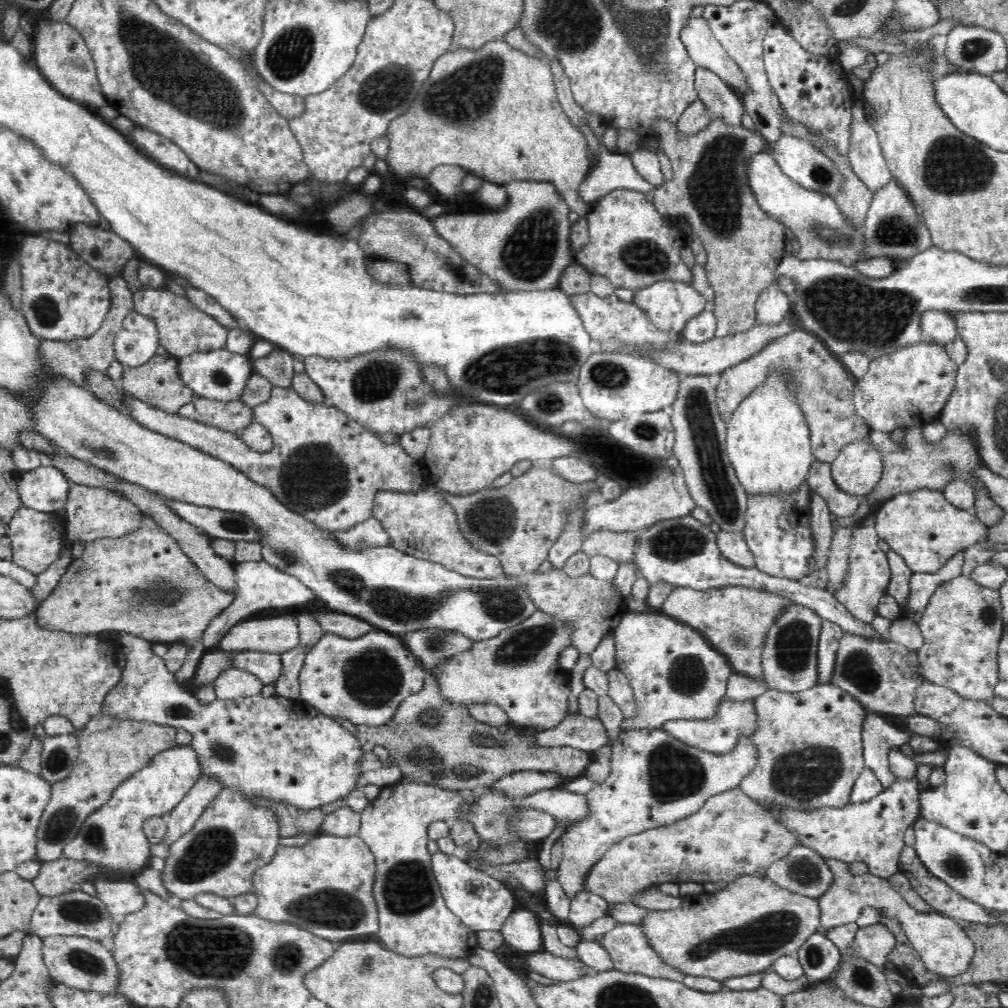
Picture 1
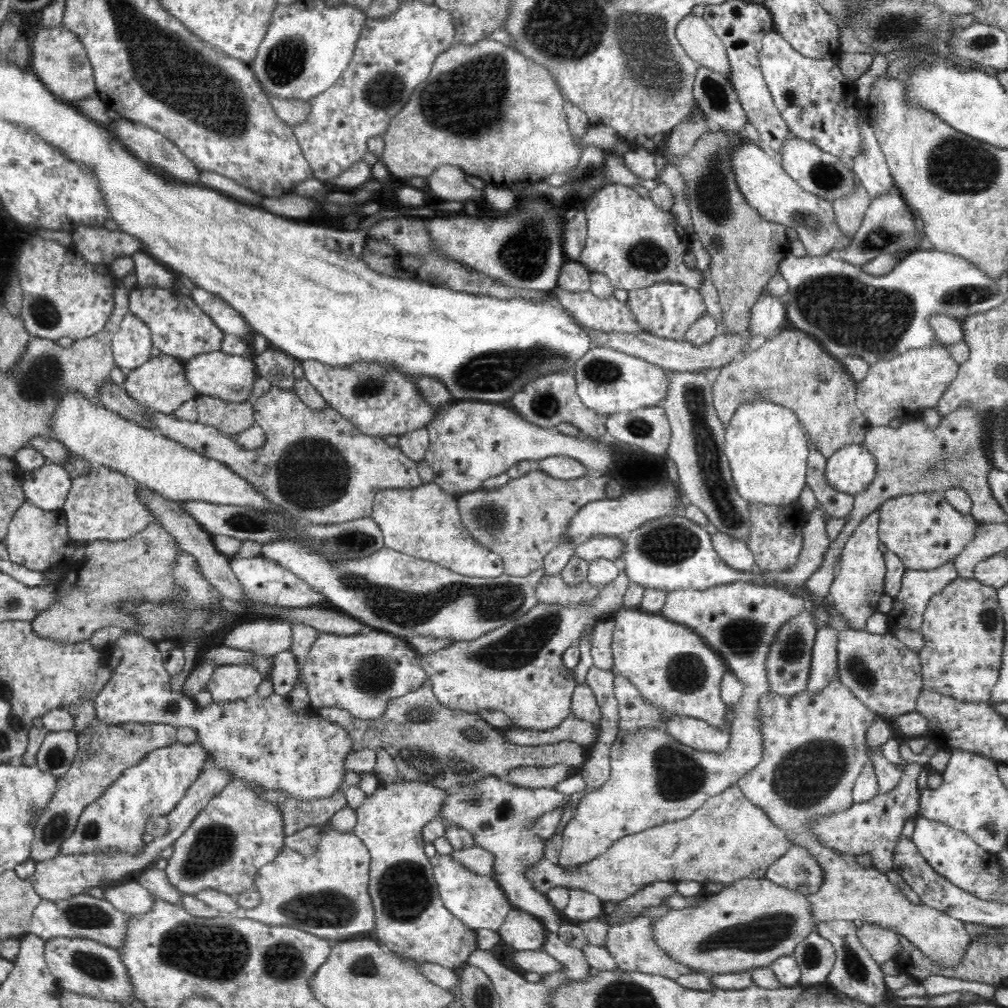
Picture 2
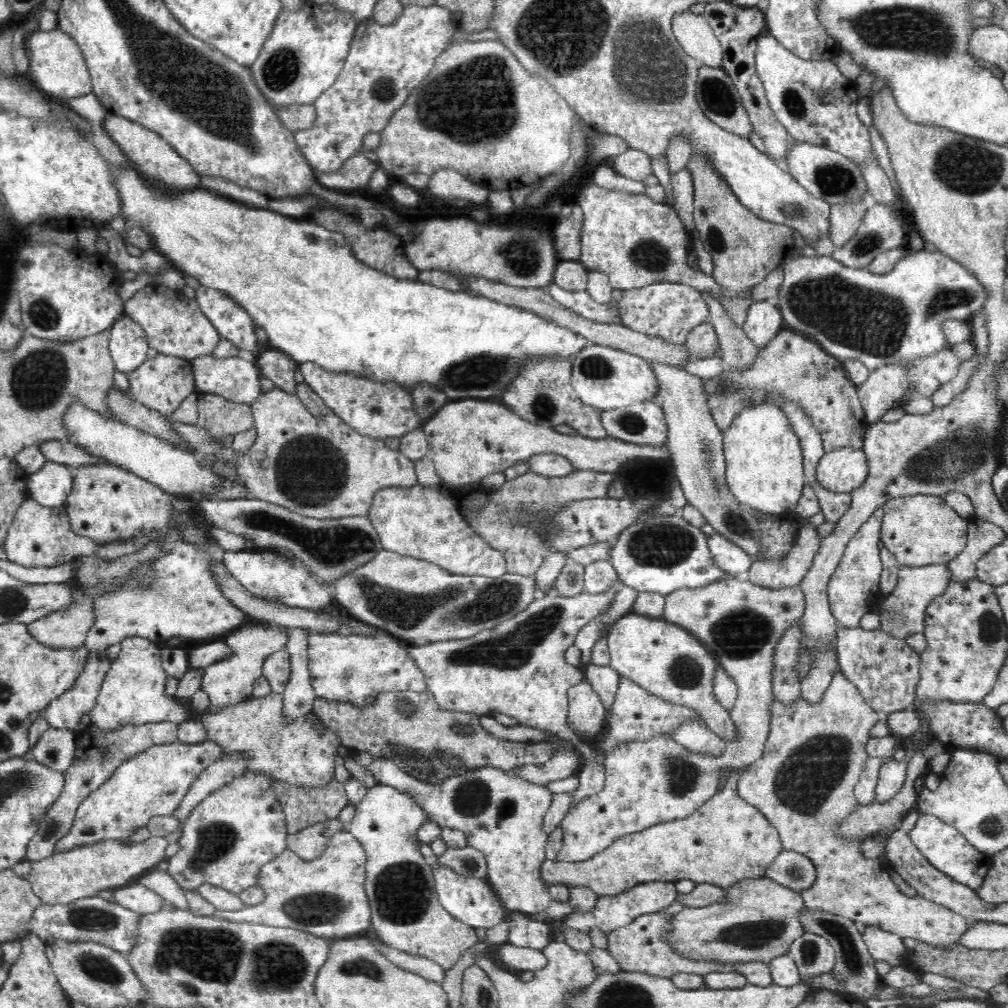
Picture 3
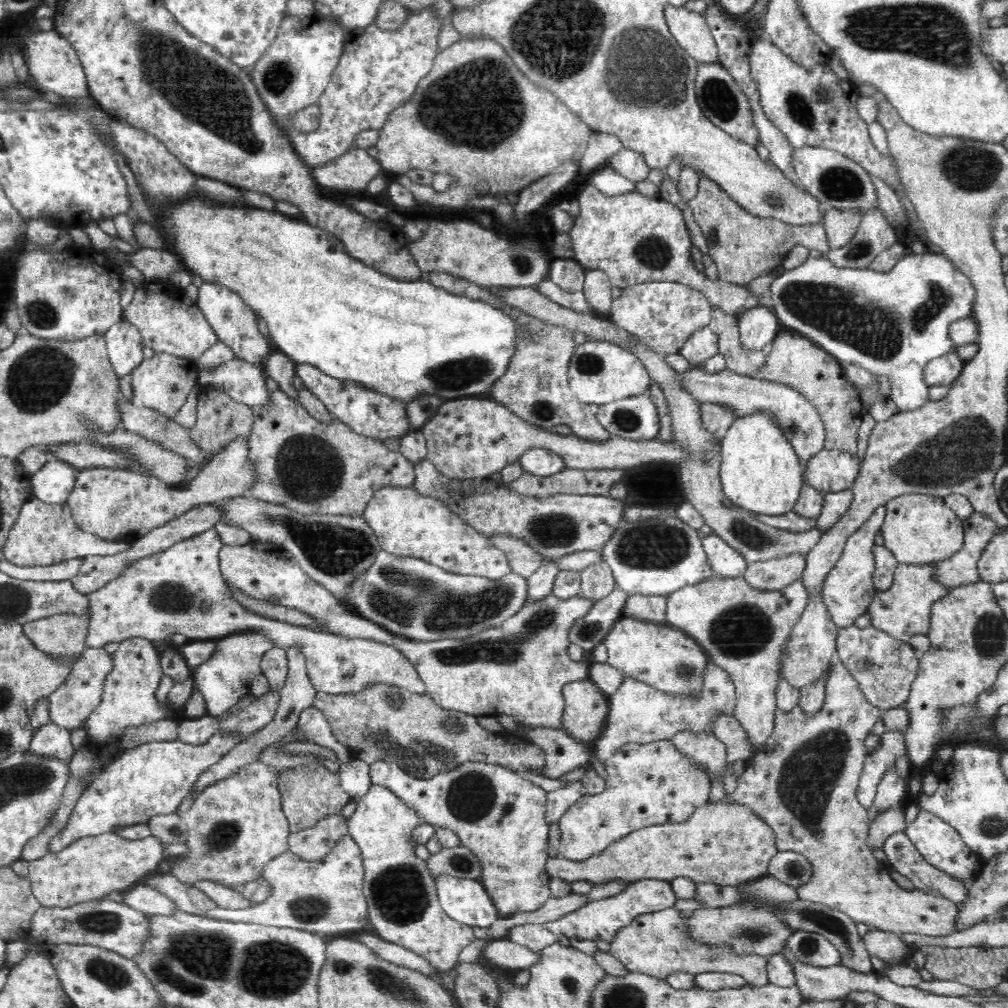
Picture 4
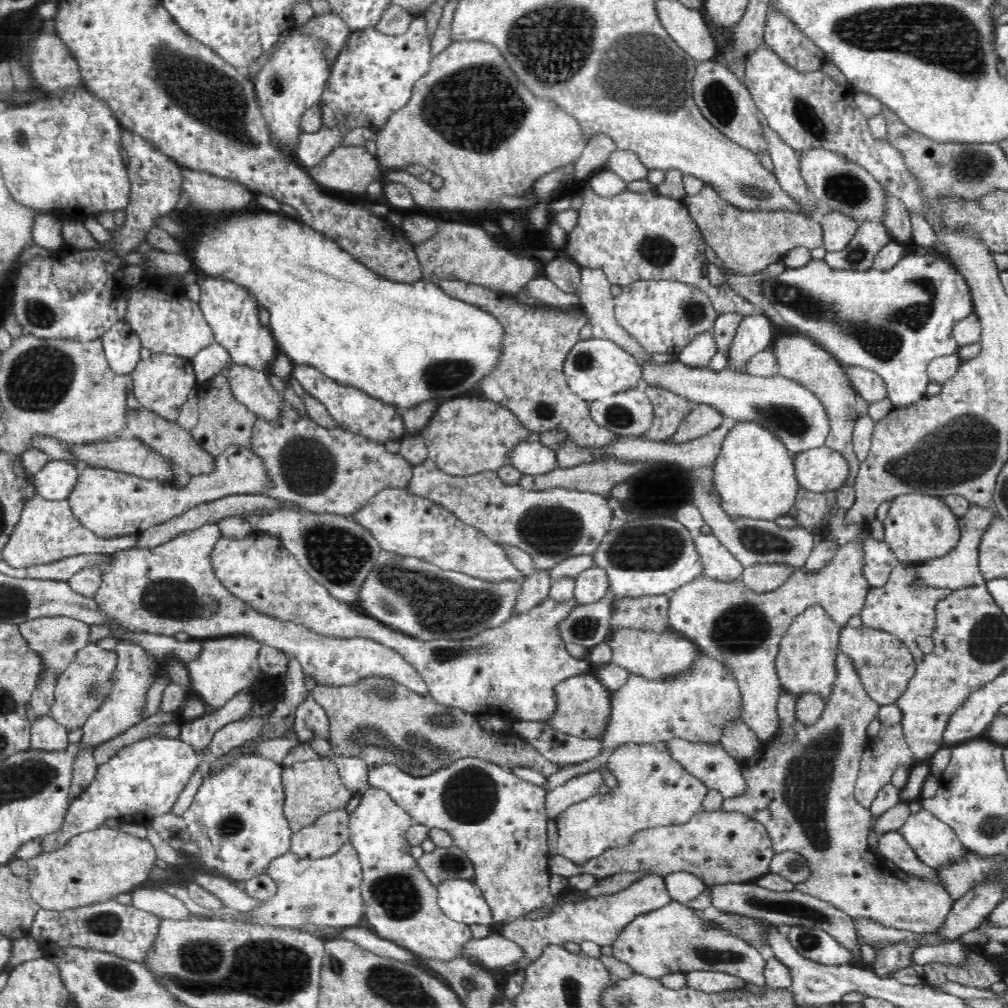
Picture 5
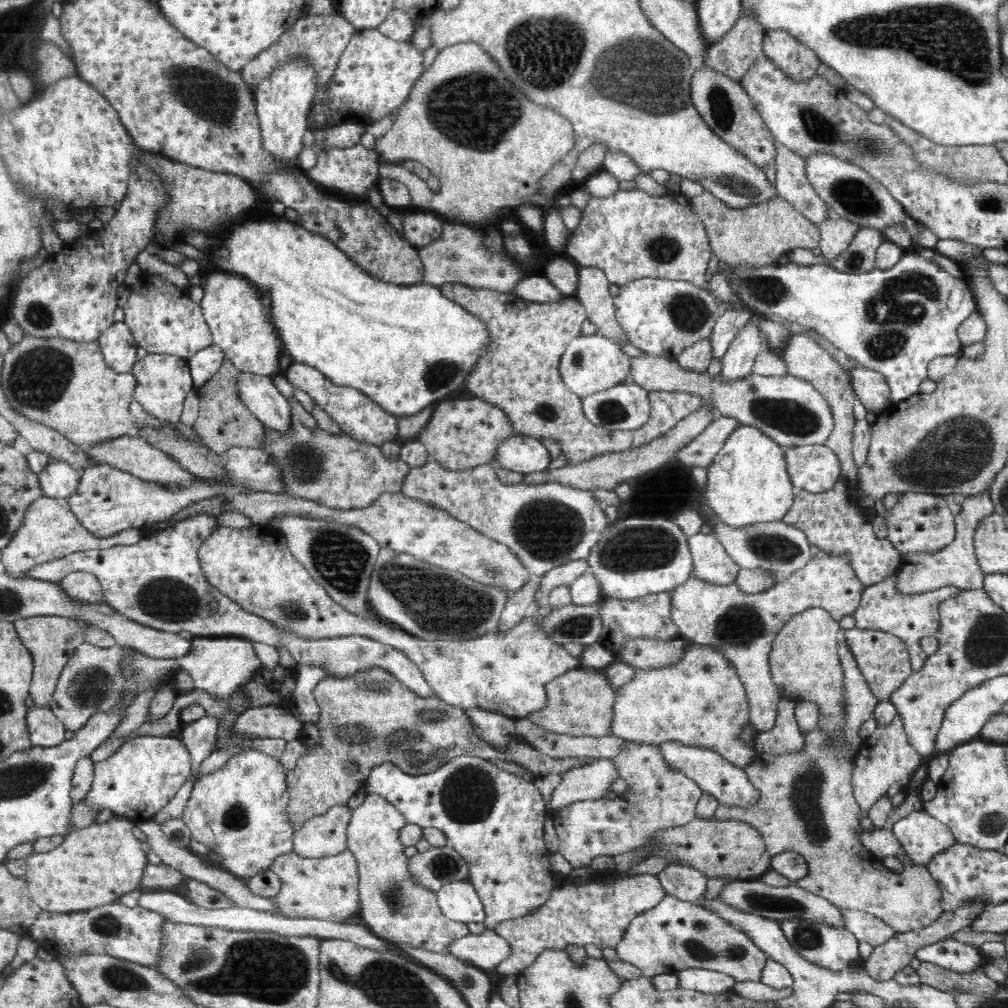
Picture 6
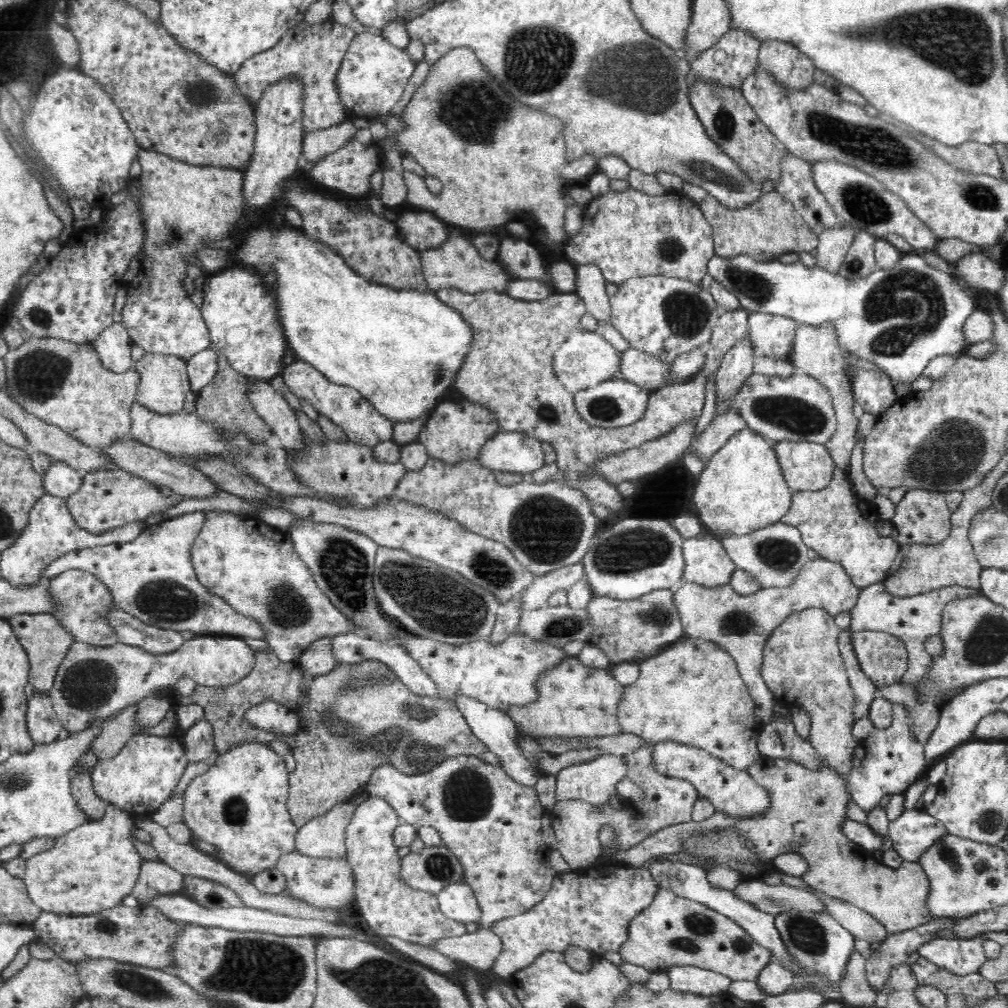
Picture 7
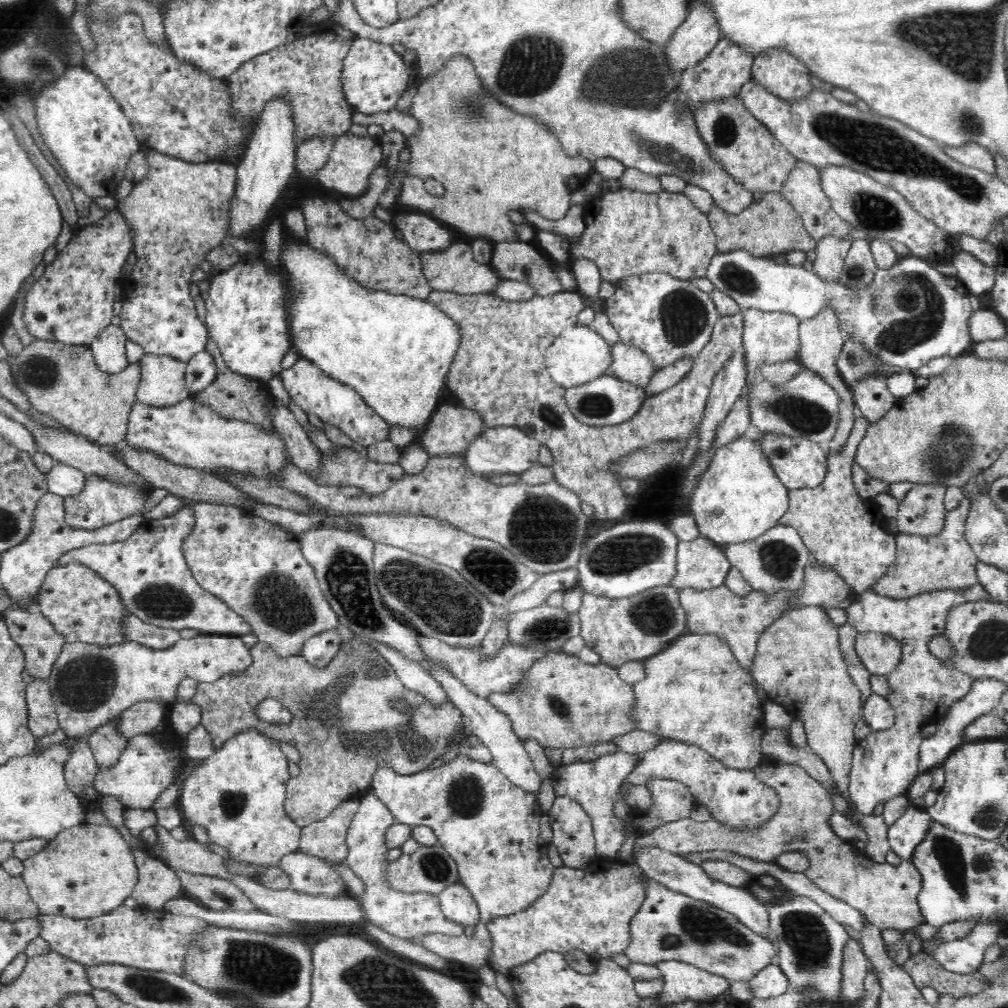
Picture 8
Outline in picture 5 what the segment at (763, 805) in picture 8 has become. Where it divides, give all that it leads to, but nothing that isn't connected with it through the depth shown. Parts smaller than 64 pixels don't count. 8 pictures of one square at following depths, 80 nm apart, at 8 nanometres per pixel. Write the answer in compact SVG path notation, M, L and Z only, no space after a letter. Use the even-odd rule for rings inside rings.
M673 738L666 742L670 756L686 769L694 778L704 783L710 790L718 790L723 798L734 798L746 794L746 779L741 767L725 750L720 742L690 742L682 738Z

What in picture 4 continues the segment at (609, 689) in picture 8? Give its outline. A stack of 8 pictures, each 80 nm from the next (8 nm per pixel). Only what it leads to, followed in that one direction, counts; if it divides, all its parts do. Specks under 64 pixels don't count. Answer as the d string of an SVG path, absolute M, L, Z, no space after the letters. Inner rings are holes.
M588 677L562 687L565 700L563 730L575 739L589 741L604 730L609 699Z

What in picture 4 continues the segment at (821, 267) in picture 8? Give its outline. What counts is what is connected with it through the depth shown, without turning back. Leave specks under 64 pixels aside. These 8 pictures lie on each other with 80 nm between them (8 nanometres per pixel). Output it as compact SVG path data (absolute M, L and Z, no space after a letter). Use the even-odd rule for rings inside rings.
M828 209L823 216L823 227L830 249L846 246L857 233L863 215L859 210Z

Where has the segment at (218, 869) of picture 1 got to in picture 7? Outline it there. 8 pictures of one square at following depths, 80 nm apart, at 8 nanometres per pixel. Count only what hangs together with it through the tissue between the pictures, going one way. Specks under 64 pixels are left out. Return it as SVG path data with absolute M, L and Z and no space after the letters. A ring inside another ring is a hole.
M242 741L238 744L232 745L230 749L218 755L216 762L203 772L193 778L190 784L185 788L184 793L184 809L183 809L183 821L188 825L188 828L192 831L194 839L204 840L213 844L217 848L217 852L212 854L214 858L226 863L230 868L238 871L239 873L246 874L248 876L254 875L261 870L268 870L275 867L278 859L286 853L296 851L296 833L299 828L292 822L289 810L287 808L287 801L289 795L289 772L285 765L284 758L278 755L276 751L268 747L268 744L264 744L256 741Z

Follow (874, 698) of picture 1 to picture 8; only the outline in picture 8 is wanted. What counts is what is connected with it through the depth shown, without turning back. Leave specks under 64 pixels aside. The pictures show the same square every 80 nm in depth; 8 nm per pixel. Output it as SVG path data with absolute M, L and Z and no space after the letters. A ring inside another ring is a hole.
M880 632L858 633L855 651L871 674L885 678L902 662L901 643Z

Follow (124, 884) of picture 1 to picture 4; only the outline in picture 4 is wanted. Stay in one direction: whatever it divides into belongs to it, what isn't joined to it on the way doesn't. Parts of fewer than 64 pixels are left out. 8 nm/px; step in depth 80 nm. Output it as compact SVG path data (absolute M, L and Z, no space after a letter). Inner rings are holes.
M148 884L136 885L132 889L121 892L124 903L134 910L147 915L170 916L178 912L179 908L174 901L158 892Z

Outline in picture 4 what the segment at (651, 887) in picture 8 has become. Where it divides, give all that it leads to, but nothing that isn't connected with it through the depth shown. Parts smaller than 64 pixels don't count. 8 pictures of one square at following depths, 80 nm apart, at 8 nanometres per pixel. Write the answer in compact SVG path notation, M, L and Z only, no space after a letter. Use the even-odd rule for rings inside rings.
M670 907L658 912L651 912L648 914L641 914L634 918L634 920L623 929L620 929L612 942L610 942L609 953L617 958L629 972L644 973L653 976L654 978L665 979L669 974L680 971L689 972L697 975L702 973L730 973L738 974L738 976L745 978L750 985L764 986L769 983L767 977L767 960L766 957L754 953L741 954L736 953L732 947L718 947L718 945L708 945L694 941L688 931L686 931L686 915L676 909Z

